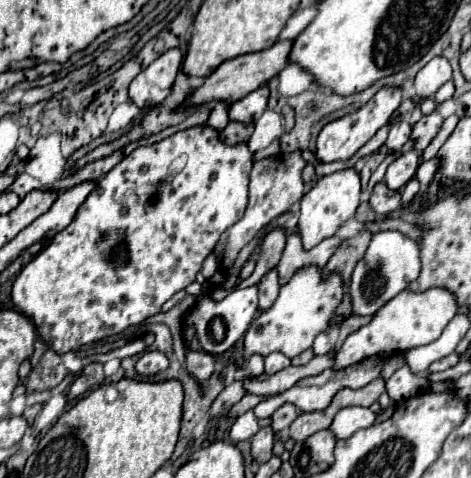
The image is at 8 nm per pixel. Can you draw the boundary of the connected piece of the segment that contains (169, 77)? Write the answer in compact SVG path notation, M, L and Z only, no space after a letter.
M172 48L168 52L164 52L158 60L154 60L146 70L142 70L130 84L130 100L138 106L138 108L146 108L150 106L152 98L150 92L154 88L158 90L170 90L176 74L180 70L182 64L182 52L178 48Z

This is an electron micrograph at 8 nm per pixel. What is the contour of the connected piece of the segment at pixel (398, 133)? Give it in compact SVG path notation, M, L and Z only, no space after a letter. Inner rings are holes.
M398 120L396 124L392 124L390 134L388 134L388 138L386 138L386 148L388 148L390 152L400 150L400 148L408 142L410 132L412 132L412 128L410 128L410 124L408 124L406 120Z

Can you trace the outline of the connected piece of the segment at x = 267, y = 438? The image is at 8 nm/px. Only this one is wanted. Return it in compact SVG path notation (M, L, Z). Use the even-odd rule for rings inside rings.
M270 426L260 428L258 434L252 438L252 456L256 462L268 462L272 458L272 444L274 444L274 430Z

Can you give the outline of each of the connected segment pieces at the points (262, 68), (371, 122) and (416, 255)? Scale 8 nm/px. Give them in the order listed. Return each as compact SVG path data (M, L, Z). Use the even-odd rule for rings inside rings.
M278 40L274 46L254 52L254 54L244 54L244 56L236 56L232 60L226 60L224 64L220 64L212 76L206 78L206 82L196 88L190 98L186 100L184 106L192 106L192 104L204 104L210 100L226 100L226 102L236 102L240 98L244 98L246 94L254 92L256 88L268 84L270 78L274 78L276 74L280 74L280 70L284 70L288 66L288 54L292 50L292 40Z
M382 88L368 104L364 104L360 110L338 118L330 124L326 124L318 136L316 144L316 158L320 162L334 162L334 160L348 160L354 156L390 118L390 114L400 106L402 102L402 90L400 88Z
M378 232L372 236L364 258L356 264L350 280L350 316L374 316L388 300L406 290L420 274L420 244L400 232Z

